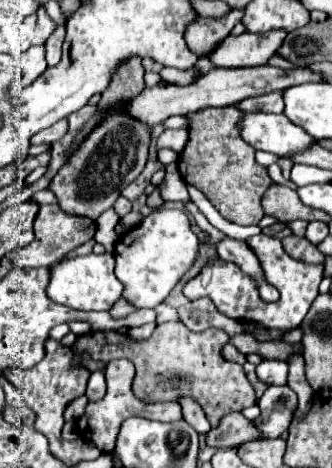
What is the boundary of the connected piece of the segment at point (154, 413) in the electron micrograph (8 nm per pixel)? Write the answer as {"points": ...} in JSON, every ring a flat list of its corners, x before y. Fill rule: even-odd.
{"points":[[126,358,112,360,106,366,106,396,98,402,88,402,84,416,78,420,78,434,86,440,90,440,94,446,98,446,102,452,110,452,116,444,116,436,120,430,120,424,130,416,144,416,148,420,158,422,178,422,182,420,182,408,178,402,160,402,160,404,144,404,132,394,130,378,134,378,134,364]]}

